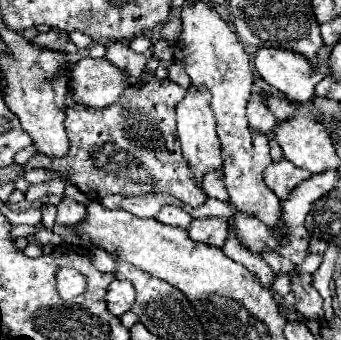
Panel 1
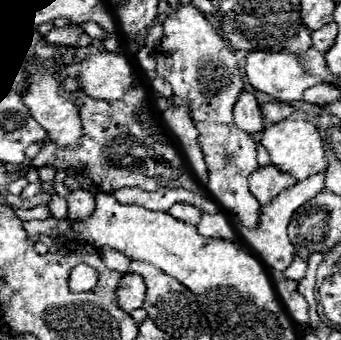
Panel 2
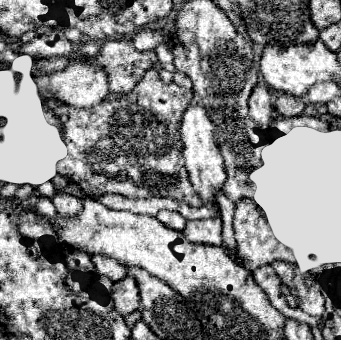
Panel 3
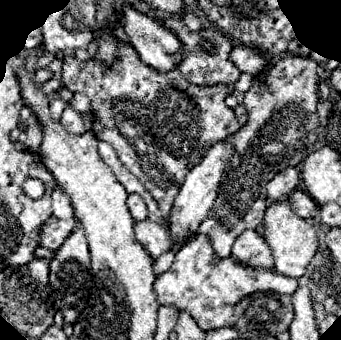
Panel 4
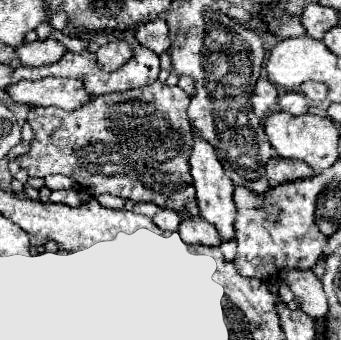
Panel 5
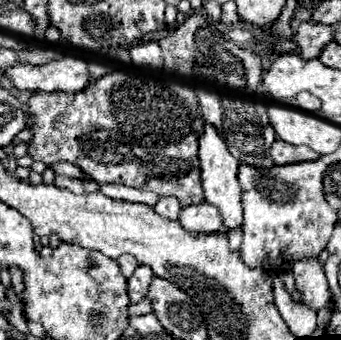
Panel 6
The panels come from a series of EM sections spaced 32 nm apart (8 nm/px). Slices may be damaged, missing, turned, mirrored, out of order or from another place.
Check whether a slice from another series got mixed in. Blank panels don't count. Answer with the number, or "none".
none

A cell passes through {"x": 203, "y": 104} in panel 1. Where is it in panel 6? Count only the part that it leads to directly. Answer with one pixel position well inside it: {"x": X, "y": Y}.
{"x": 219, "y": 171}

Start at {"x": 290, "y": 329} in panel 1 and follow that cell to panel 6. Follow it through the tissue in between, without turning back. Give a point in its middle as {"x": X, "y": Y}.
{"x": 302, "y": 322}

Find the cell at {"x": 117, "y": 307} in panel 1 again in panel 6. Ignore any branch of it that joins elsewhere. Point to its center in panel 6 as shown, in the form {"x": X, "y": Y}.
{"x": 139, "y": 282}

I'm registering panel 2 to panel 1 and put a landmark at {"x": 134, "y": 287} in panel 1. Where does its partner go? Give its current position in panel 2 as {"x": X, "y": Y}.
{"x": 143, "y": 283}

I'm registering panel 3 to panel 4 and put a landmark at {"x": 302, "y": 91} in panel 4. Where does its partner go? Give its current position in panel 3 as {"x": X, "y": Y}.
{"x": 213, "y": 23}

